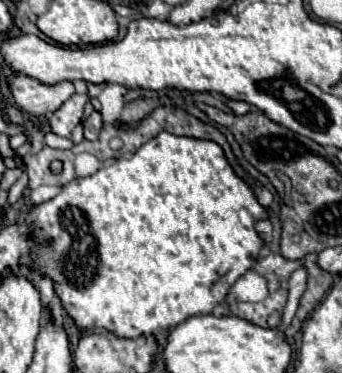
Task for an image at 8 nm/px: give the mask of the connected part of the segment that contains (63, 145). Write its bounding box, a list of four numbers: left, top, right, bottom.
[41,122,74,149]

